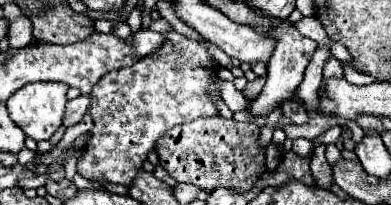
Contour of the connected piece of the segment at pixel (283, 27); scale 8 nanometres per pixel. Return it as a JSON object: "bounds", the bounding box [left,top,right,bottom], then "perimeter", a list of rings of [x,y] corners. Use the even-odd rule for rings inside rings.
{"bounds":[248,21,318,117],"perimeter":[[[280,21],[276,29],[270,29],[270,33],[278,39],[278,45],[276,45],[276,51],[274,51],[274,57],[272,61],[268,63],[268,75],[266,75],[266,85],[262,89],[262,93],[250,103],[248,111],[252,117],[268,117],[270,111],[278,109],[280,103],[284,103],[286,99],[290,99],[290,95],[296,91],[296,87],[300,85],[302,77],[304,77],[304,69],[308,65],[308,61],[312,59],[318,43],[300,35],[294,27],[290,27],[288,23]]]}

